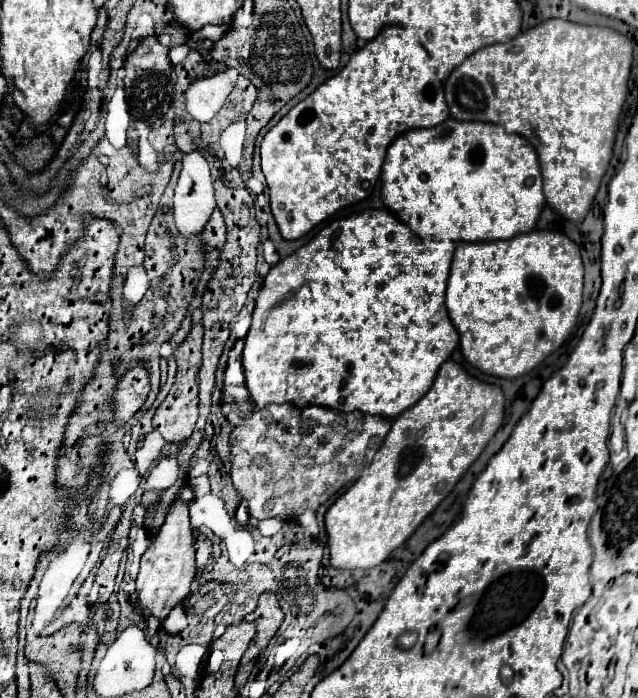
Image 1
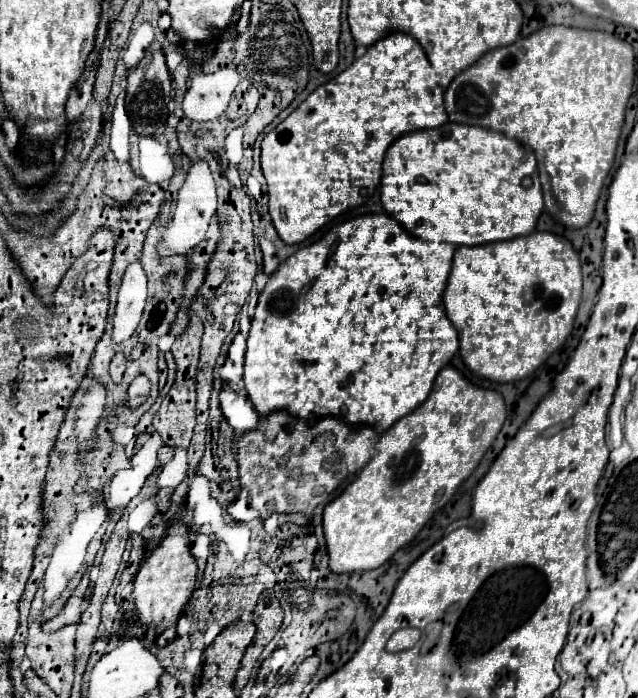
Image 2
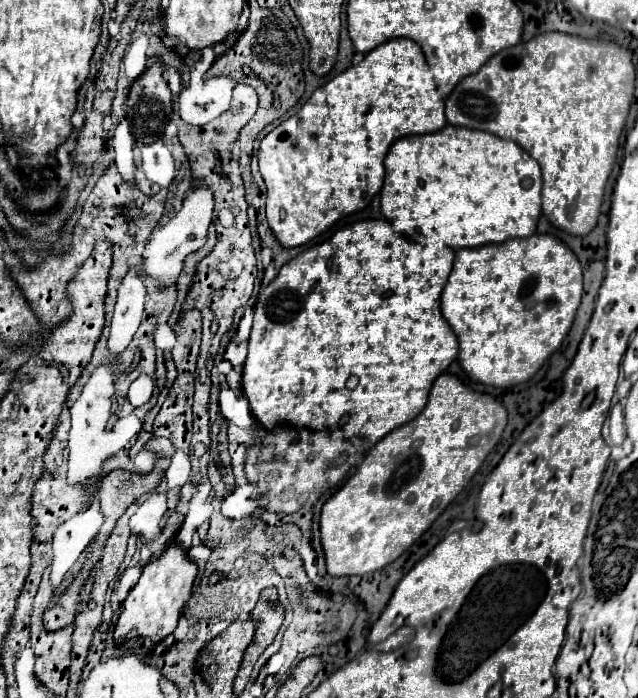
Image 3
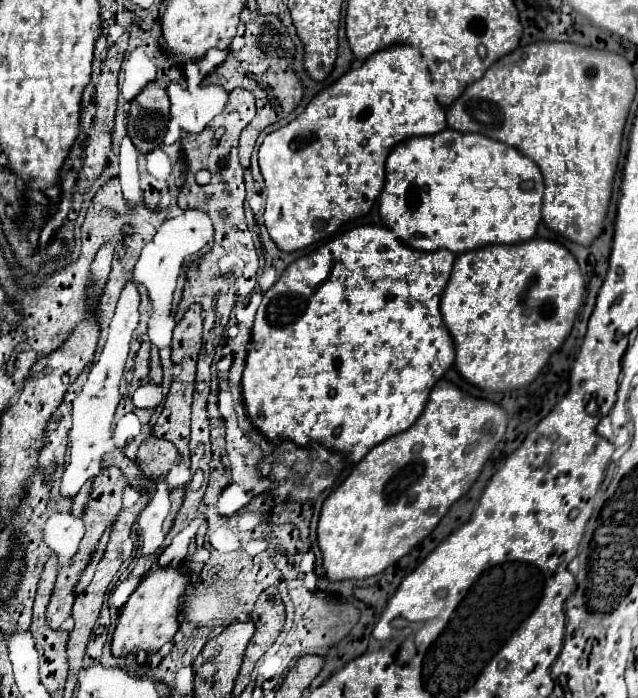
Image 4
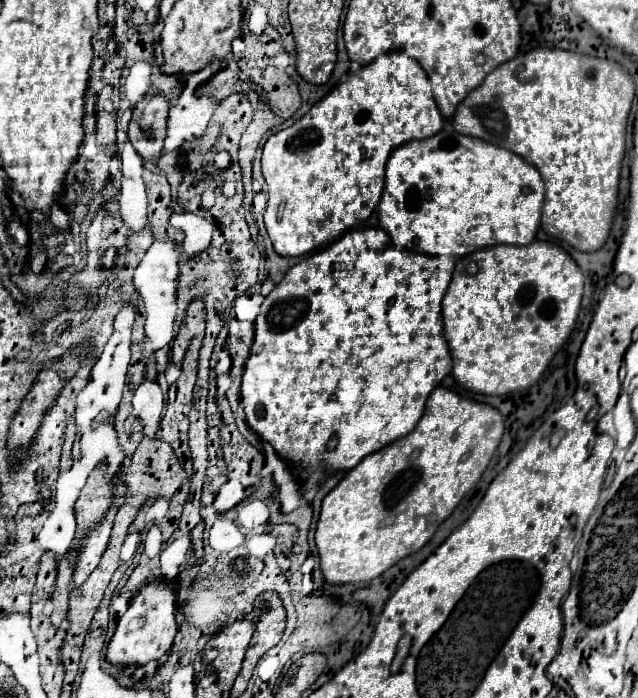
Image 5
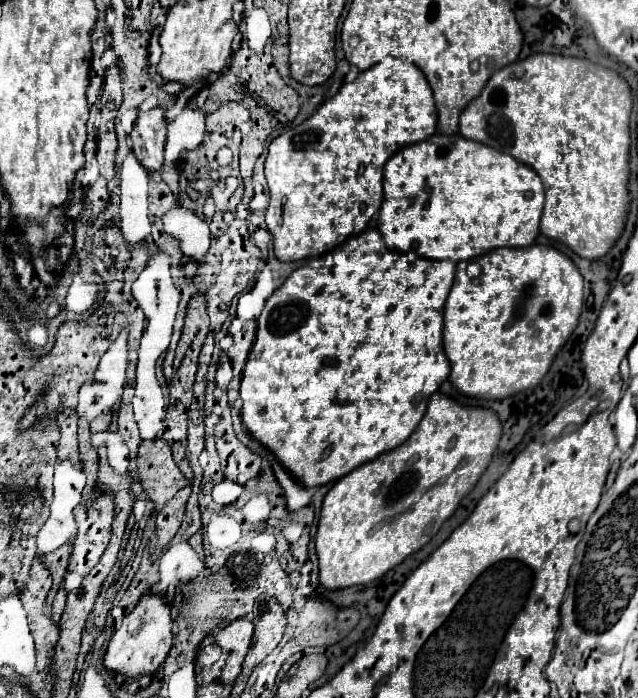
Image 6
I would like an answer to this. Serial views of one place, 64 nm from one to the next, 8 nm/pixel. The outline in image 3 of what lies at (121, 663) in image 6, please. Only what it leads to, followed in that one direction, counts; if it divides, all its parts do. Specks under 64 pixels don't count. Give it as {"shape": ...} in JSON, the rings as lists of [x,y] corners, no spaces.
{"shape":[[[176,540],[168,542],[164,554],[160,554],[158,558],[152,558],[142,568],[138,584],[126,596],[126,600],[122,604],[122,614],[120,614],[116,630],[114,630],[114,642],[122,644],[134,636],[140,636],[140,638],[150,638],[156,644],[164,636],[172,634],[178,624],[178,618],[182,616],[186,602],[192,596],[192,586],[194,586],[196,574],[198,574],[198,568],[192,560],[188,560],[184,548],[180,548],[180,544],[176,544]]]}

